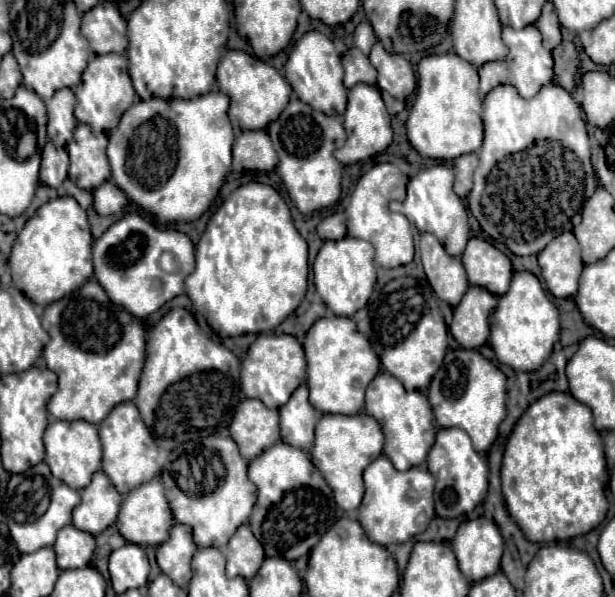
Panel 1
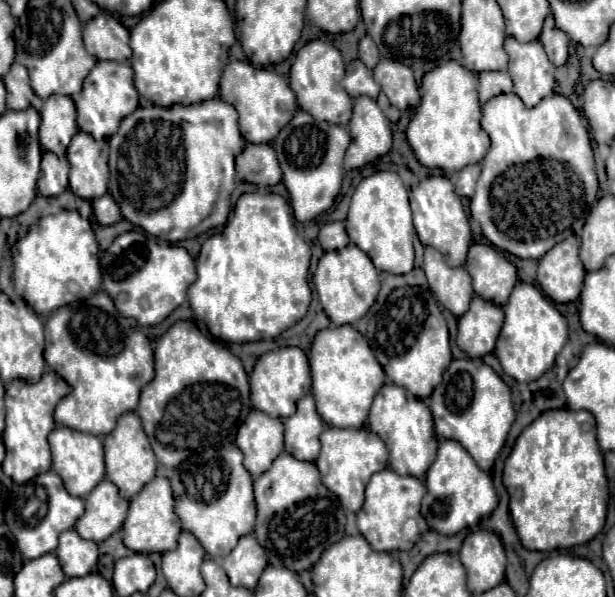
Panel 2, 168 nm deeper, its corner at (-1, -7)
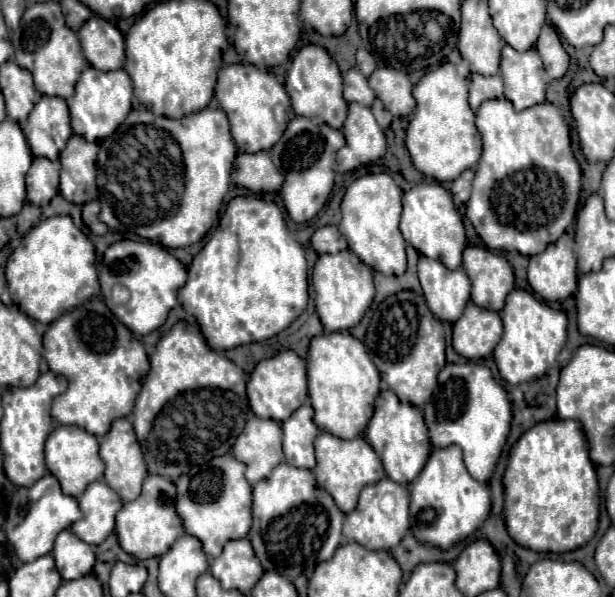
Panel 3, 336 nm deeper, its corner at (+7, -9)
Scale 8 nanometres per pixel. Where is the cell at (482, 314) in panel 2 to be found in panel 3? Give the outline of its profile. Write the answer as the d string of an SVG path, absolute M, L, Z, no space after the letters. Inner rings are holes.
M470 301L462 317L454 323L452 345L458 355L478 361L492 353L500 337L502 337L500 315L496 311L480 309Z

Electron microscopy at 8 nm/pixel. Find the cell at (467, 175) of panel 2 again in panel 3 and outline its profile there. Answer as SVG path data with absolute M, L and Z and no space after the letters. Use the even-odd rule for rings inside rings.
M466 169L456 181L450 183L450 193L456 205L462 205L468 201L470 191L472 191L472 181L474 181L474 169Z

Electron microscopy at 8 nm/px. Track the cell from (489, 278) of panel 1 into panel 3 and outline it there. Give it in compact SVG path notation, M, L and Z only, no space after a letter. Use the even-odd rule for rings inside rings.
M466 247L464 249L464 261L462 267L466 271L466 275L472 281L472 301L476 305L480 305L482 309L492 309L492 311L500 311L504 307L506 295L514 289L514 269L508 263L508 259L504 259L502 255L492 253L490 249L482 249L482 247Z

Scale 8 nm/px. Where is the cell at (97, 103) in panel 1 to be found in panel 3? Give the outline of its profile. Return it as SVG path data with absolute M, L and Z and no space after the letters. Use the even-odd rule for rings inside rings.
M88 67L80 81L76 83L76 93L70 99L70 117L72 117L72 129L76 135L84 137L86 141L100 141L110 137L118 125L124 121L124 117L130 113L132 107L132 81L124 69L116 71L100 71L94 67Z

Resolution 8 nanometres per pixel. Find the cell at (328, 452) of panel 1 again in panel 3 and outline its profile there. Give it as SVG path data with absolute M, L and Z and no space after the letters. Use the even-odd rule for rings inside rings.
M320 433L318 439L314 441L314 447L316 447L316 461L318 461L316 469L314 469L316 481L324 491L328 491L334 497L334 501L342 513L350 513L356 507L358 493L362 491L362 487L374 485L376 481L380 481L384 477L382 461L364 437L346 441L346 439L338 439L330 433Z

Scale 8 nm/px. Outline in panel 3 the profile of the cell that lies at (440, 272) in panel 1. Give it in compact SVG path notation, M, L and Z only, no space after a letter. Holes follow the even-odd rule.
M420 257L418 277L426 303L436 319L454 323L470 299L470 281L464 269L444 269L440 261Z

